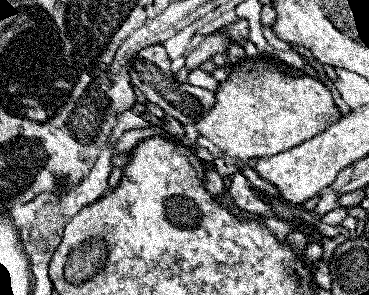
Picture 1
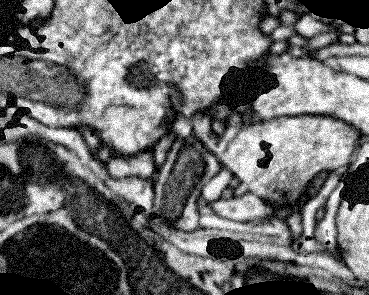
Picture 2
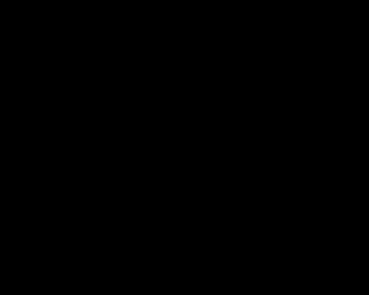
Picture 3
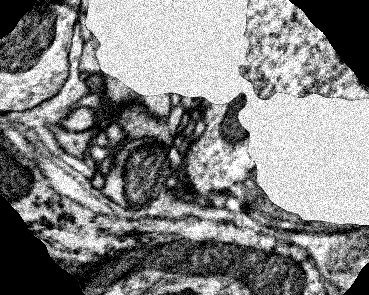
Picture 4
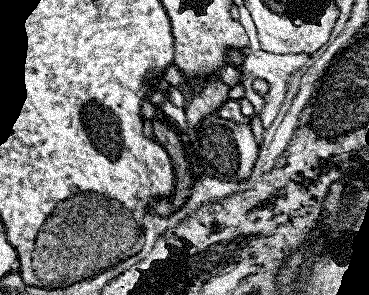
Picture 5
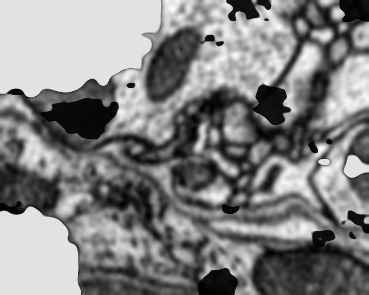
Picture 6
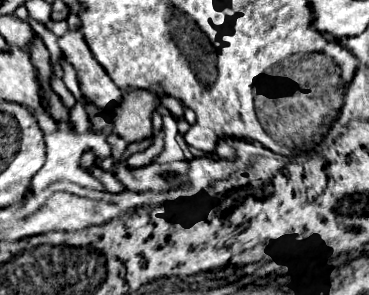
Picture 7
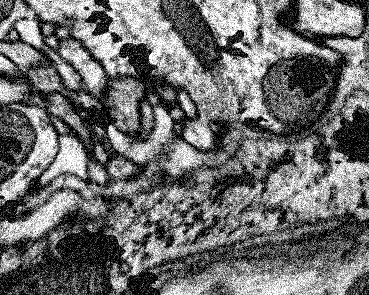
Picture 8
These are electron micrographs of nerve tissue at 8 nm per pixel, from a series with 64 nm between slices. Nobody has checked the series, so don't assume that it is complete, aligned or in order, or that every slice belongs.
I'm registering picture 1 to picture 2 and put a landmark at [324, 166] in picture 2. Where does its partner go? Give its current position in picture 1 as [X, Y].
[293, 88]

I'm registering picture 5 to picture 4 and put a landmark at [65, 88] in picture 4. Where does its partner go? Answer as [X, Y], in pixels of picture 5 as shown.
[268, 50]

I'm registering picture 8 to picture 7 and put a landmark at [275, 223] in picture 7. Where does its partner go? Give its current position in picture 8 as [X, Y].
[269, 213]

